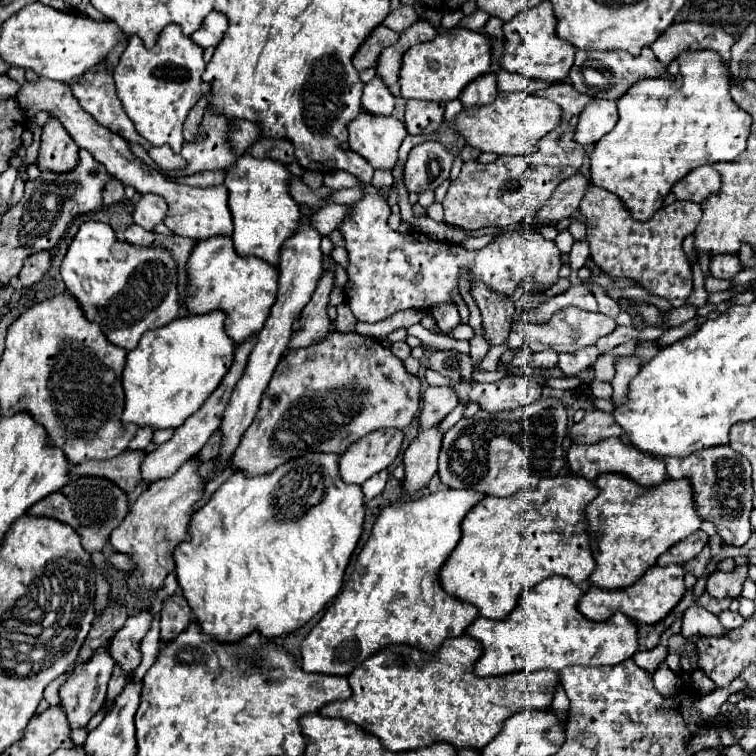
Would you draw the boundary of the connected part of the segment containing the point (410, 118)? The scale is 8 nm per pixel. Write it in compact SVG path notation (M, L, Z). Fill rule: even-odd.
M407 100L405 126L409 134L431 134L443 122L443 104L427 100Z

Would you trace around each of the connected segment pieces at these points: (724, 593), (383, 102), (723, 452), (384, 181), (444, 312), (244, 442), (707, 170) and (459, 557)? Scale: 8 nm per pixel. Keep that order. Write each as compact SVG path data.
M737 566L733 572L713 572L707 578L707 594L723 600L723 598L739 598L743 582L747 578L747 566Z
M375 76L369 84L365 84L363 98L361 98L361 108L373 116L389 116L393 112L395 98L387 90L387 86Z
M729 446L719 448L707 448L703 452L693 452L687 458L671 458L665 460L669 478L679 480L687 478L693 486L695 496L695 508L703 520L709 520L715 524L719 538L723 544L731 546L743 546L751 536L751 524L749 514L753 510L751 498L753 498L753 486L751 486L751 464L745 456L731 450Z
M377 170L375 176L373 176L373 180L371 180L371 184L375 188L389 188L393 184L393 176L387 170Z
M443 304L443 308L431 308L431 310L427 310L427 314L437 322L437 326L443 332L449 332L451 328L455 328L461 322L457 308L451 308L451 304Z
M331 334L327 340L309 348L291 350L281 358L273 374L261 408L241 438L239 448L231 458L231 466L245 476L261 476L273 472L277 466L303 456L305 452L333 452L341 454L361 436L381 428L405 428L417 416L421 402L421 384L411 376L401 360L391 354L379 340L361 334Z
M699 166L673 186L677 200L689 200L701 204L707 196L719 192L721 176L713 166Z
M565 474L555 476L549 482L539 482L533 490L523 490L515 496L493 498L485 496L467 516L463 518L461 540L443 564L443 574L439 574L441 588L447 588L457 600L467 600L479 608L479 616L491 620L505 620L507 614L515 608L517 598L531 586L539 584L551 576L569 578L577 586L585 586L589 574L595 570L595 560L589 548L587 526L575 526L583 520L585 506L599 494L597 486L583 476Z

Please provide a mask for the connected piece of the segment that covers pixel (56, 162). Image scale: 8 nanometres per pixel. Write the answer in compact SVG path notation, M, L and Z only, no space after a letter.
M53 116L43 126L37 166L41 172L69 172L77 164L79 148Z

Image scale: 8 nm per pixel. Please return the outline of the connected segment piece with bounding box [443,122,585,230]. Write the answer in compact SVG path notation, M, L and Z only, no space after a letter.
M559 124L555 132L549 132L541 142L539 150L531 156L499 156L491 164L463 162L457 180L451 180L447 196L443 200L445 222L477 230L483 226L509 226L521 224L525 218L533 216L545 200L551 198L553 190L569 176L577 174L585 150L573 140L575 128L569 124Z

